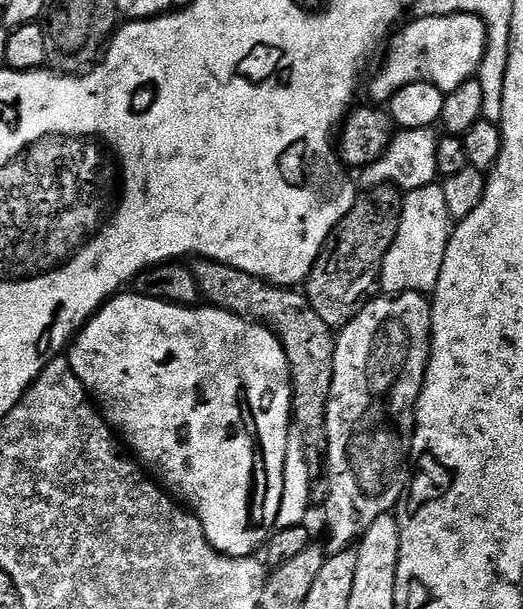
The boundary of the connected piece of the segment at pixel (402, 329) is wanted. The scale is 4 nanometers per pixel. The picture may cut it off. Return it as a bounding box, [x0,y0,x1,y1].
[323,292,433,554]

